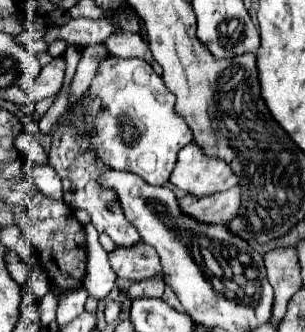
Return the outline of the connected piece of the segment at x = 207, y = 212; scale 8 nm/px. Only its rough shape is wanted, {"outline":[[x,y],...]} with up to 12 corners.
{"outline":[[239,187],[179,199],[201,223],[227,223],[239,211]]}

